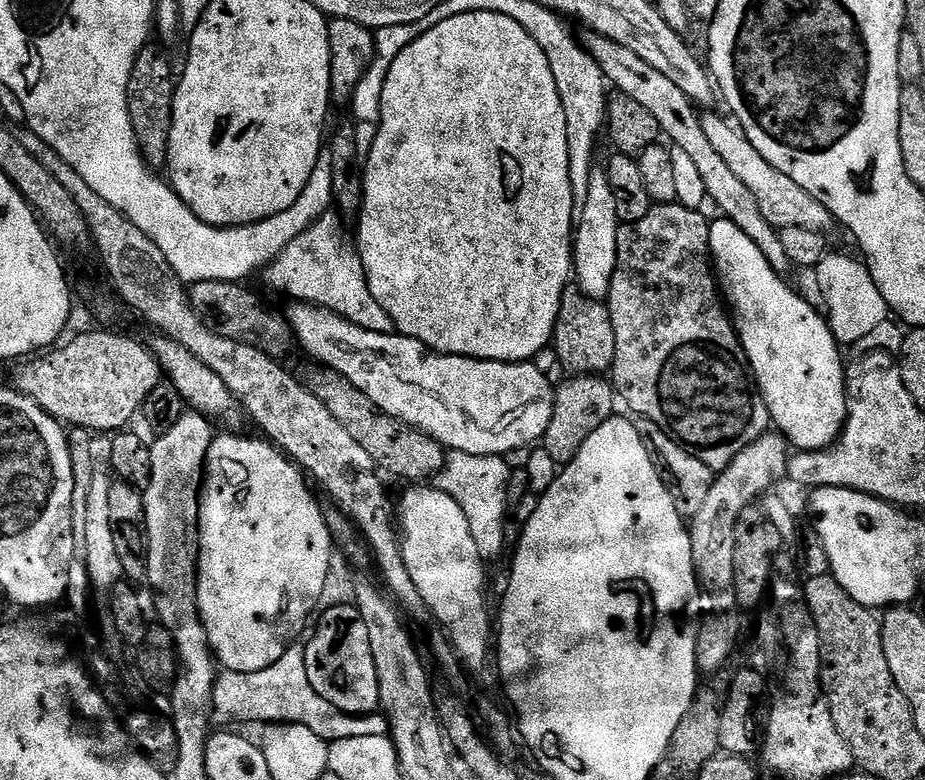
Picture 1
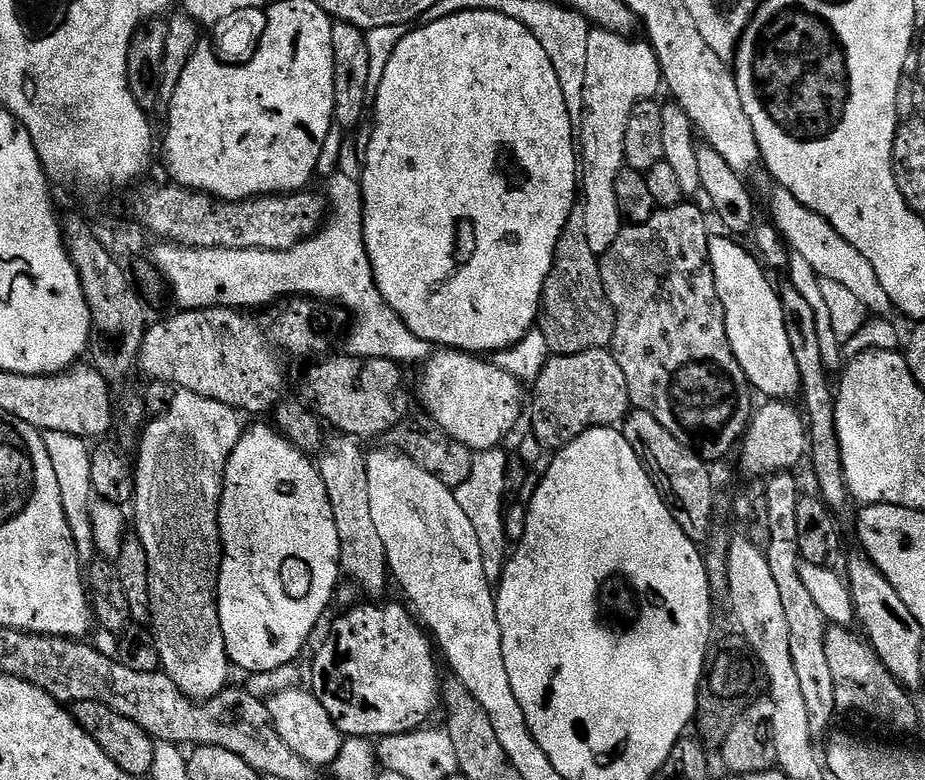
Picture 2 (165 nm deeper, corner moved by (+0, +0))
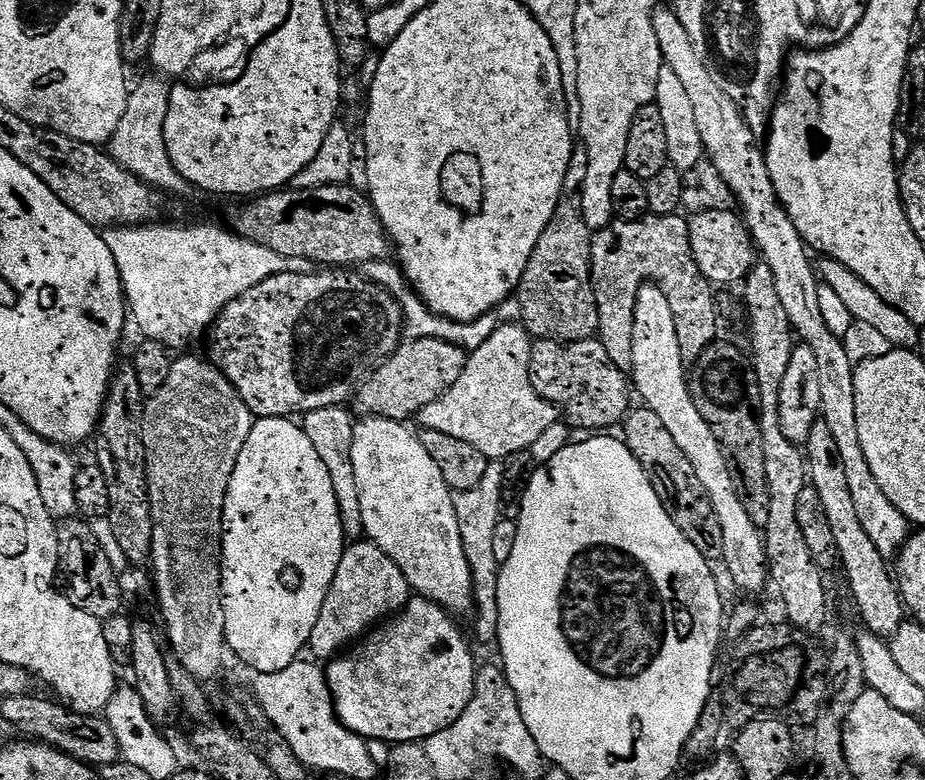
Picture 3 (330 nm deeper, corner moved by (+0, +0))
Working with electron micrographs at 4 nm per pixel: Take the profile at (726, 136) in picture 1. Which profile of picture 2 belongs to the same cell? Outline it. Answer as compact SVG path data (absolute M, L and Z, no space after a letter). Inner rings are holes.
M776 186L773 189L772 208L776 211L774 226L779 229L789 249L795 255L806 258L821 280L839 282L841 286L846 286L846 290L851 290L873 317L887 317L893 311L893 306L886 290L882 290L882 282L878 282L878 274L874 274L874 266L870 266L870 262L866 262L866 258L862 258L862 254L858 254L858 250L854 250L854 246L850 246L850 242L846 242L846 238L842 238L834 226L830 226L830 222L826 222L826 218L802 206L802 202L798 202L798 198L794 198L794 194L785 188Z

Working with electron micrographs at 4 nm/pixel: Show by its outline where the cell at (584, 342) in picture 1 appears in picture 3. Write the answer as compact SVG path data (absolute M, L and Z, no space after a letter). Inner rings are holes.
M561 201L556 208L555 218L548 223L547 229L539 239L530 262L527 263L523 281L518 289L520 304L524 307L523 323L533 337L541 340L557 340L563 344L573 344L591 340L599 333L599 310L592 287L592 239L594 232L587 226L577 201Z

